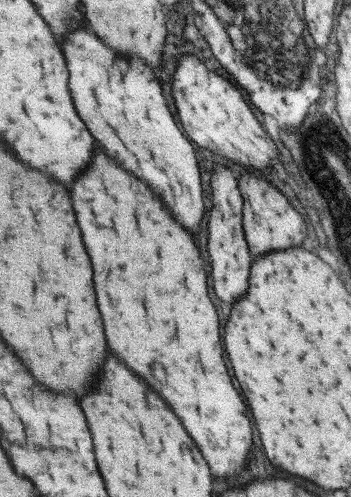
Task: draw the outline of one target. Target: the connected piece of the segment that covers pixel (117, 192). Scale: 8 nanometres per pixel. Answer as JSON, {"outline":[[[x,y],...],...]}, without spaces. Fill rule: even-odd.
{"outline":[[[96,148],[96,156],[92,160],[92,168],[88,168],[88,172],[80,174],[80,178],[76,180],[76,184],[72,186],[72,204],[74,204],[74,212],[76,214],[76,220],[78,226],[81,229],[81,237],[84,246],[87,250],[89,259],[91,260],[92,269],[94,272],[94,290],[98,292],[96,298],[98,298],[98,308],[102,312],[102,320],[104,320],[104,332],[106,332],[106,342],[108,342],[108,350],[112,354],[116,354],[132,372],[136,372],[138,376],[144,378],[144,382],[156,390],[164,402],[168,402],[174,410],[174,414],[182,420],[182,426],[186,428],[186,432],[192,436],[192,440],[198,444],[202,456],[206,458],[208,466],[210,466],[210,472],[214,478],[232,478],[236,474],[242,472],[242,468],[246,468],[248,464],[248,452],[252,448],[252,424],[248,420],[248,410],[246,410],[246,404],[242,402],[238,390],[234,388],[232,380],[230,380],[230,374],[228,374],[228,368],[226,368],[226,362],[224,362],[224,356],[222,356],[222,344],[220,344],[220,332],[218,332],[218,326],[220,326],[220,320],[218,320],[218,312],[216,312],[216,306],[212,304],[212,300],[208,298],[208,280],[206,280],[206,270],[204,270],[204,264],[202,264],[202,258],[200,258],[200,252],[192,240],[192,236],[188,232],[184,232],[184,228],[180,228],[178,222],[172,220],[172,216],[168,216],[166,208],[162,206],[162,202],[158,200],[156,194],[152,194],[144,182],[136,180],[134,176],[128,176],[122,168],[118,168],[110,158],[104,156],[104,152],[100,148]]]}

